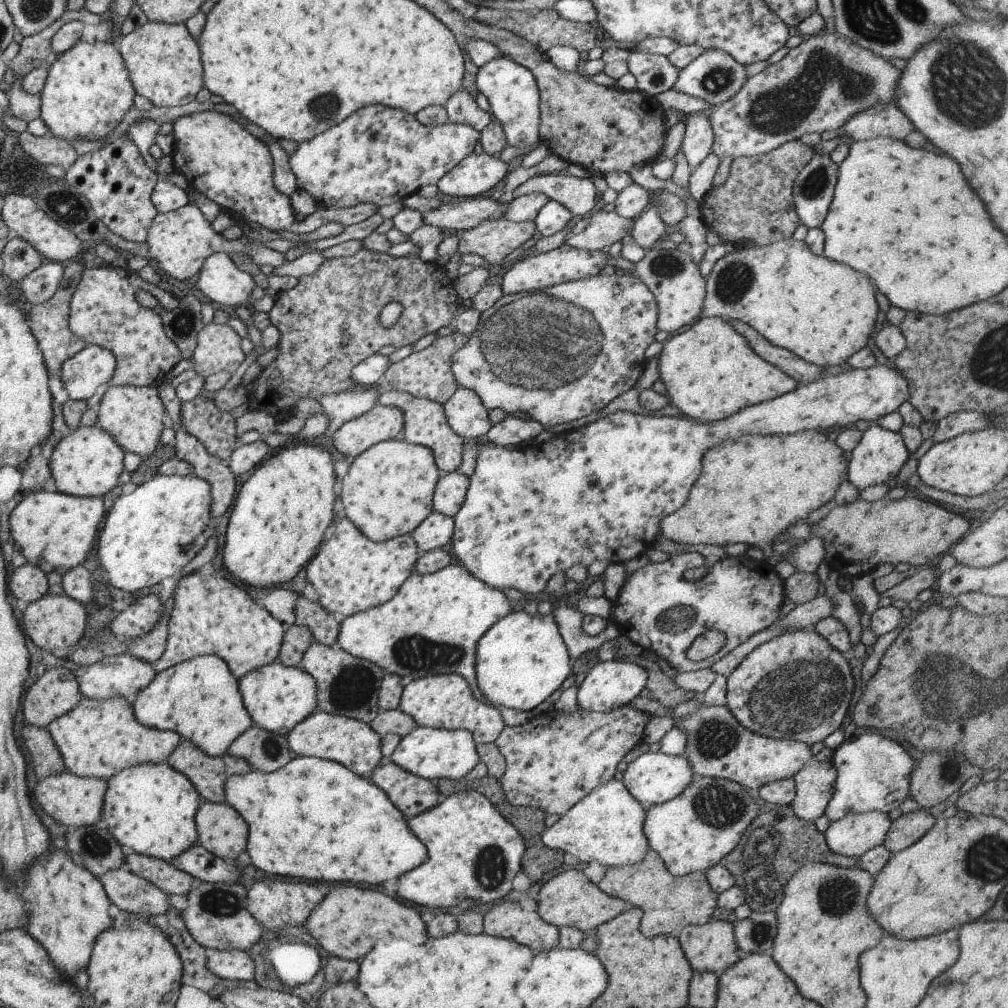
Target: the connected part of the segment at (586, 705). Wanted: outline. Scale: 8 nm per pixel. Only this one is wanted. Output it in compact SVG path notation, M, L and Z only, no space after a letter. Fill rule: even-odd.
M606 660L597 661L590 671L578 680L576 699L583 710L608 713L618 706L627 705L643 690L646 683L646 670L631 662Z

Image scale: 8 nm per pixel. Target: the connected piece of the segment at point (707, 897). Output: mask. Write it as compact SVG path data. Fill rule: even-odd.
M653 852L646 854L640 863L629 866L617 866L607 868L605 875L597 886L613 898L621 899L628 906L639 907L642 910L640 931L645 938L657 935L676 935L684 926L705 924L713 910L715 910L718 894L709 886L704 872L689 873L682 877L673 877L665 868L661 858Z

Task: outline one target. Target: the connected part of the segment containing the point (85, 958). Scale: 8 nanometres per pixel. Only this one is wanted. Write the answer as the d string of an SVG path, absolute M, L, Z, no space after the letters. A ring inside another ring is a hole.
M53 850L49 858L45 858L45 862L31 866L25 874L25 882L21 884L23 886L19 888L19 896L25 902L25 910L27 910L25 930L49 954L49 960L53 963L54 969L73 982L79 970L86 971L95 938L112 926L113 916L107 910L110 900L104 893L102 884L90 872L75 866L68 853L59 852L59 850Z

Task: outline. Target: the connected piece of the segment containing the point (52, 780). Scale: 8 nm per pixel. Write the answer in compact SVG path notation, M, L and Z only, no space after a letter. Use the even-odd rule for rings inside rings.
M65 770L61 774L40 781L31 791L31 799L37 802L51 818L61 822L61 825L65 824L69 828L100 825L99 820L106 788L105 779L78 777Z

